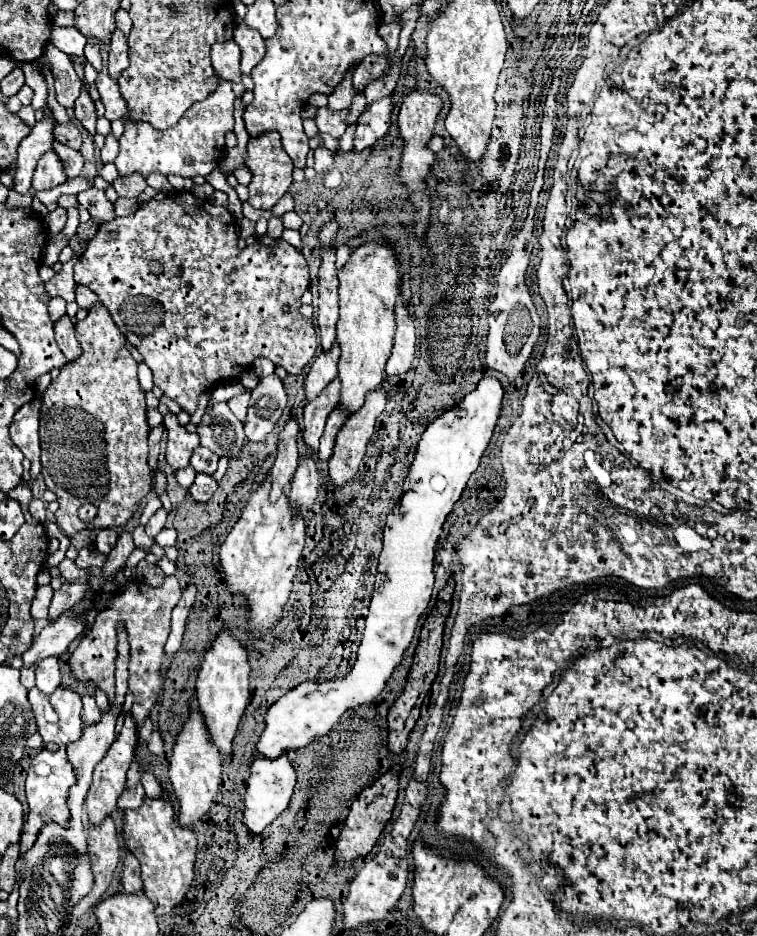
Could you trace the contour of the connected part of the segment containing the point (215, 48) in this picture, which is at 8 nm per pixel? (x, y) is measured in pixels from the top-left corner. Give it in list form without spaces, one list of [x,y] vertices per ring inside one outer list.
[[[234,41],[212,45],[212,67],[224,81],[240,81],[240,47]]]

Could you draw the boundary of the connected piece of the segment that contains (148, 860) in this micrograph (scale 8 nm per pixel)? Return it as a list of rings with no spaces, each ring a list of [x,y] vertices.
[[[162,795],[158,799],[144,797],[144,803],[138,809],[124,811],[122,839],[124,845],[140,861],[144,893],[152,903],[156,903],[156,915],[160,917],[164,913],[170,913],[176,905],[182,903],[194,879],[194,863],[196,863],[194,831],[182,827],[176,821],[172,803],[166,799],[166,795]]]

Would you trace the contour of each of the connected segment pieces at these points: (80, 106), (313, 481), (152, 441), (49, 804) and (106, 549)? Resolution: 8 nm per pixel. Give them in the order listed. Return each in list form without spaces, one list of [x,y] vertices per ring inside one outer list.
[[[82,89],[80,97],[76,99],[74,113],[76,113],[76,119],[88,129],[88,133],[94,135],[96,133],[96,111],[94,111],[94,101],[86,89]]]
[[[304,455],[296,467],[294,473],[294,481],[292,481],[292,489],[290,489],[290,499],[292,503],[296,503],[296,507],[300,511],[308,511],[314,505],[314,499],[318,495],[320,489],[320,477],[318,477],[318,469],[316,469],[316,461],[308,455]]]
[[[158,425],[158,427],[150,429],[148,436],[148,446],[149,446],[148,465],[150,465],[150,469],[154,469],[154,467],[158,465],[158,453],[160,453],[160,443],[162,433],[164,433],[164,427],[162,427],[162,425]]]
[[[36,687],[28,691],[28,701],[34,709],[36,715],[36,723],[38,723],[38,733],[44,739],[44,749],[32,759],[28,775],[26,775],[26,799],[28,799],[28,817],[22,829],[22,837],[20,837],[20,851],[28,851],[40,829],[46,823],[58,823],[60,827],[68,827],[68,819],[70,819],[70,811],[68,811],[68,789],[72,787],[72,783],[76,783],[76,773],[72,763],[68,763],[66,757],[66,747],[68,743],[74,743],[76,739],[80,739],[82,735],[82,719],[80,719],[80,711],[82,711],[82,701],[80,695],[58,687],[52,695],[44,695],[40,693]]]
[[[102,529],[95,540],[96,549],[100,553],[108,555],[113,549],[116,539],[118,539],[118,533],[114,529]]]

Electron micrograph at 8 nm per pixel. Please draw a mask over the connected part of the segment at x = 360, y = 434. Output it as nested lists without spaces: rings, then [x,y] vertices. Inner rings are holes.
[[[380,385],[376,391],[370,391],[366,395],[366,401],[362,405],[360,411],[352,413],[348,417],[348,421],[342,425],[342,429],[338,431],[336,435],[336,445],[334,445],[334,453],[332,457],[328,459],[328,467],[330,467],[330,477],[332,477],[332,483],[336,487],[342,487],[346,481],[350,481],[356,473],[358,473],[358,467],[360,467],[360,461],[366,453],[366,443],[368,439],[372,437],[374,433],[374,425],[376,425],[376,417],[384,411],[384,405],[386,405],[386,391],[384,387]]]

